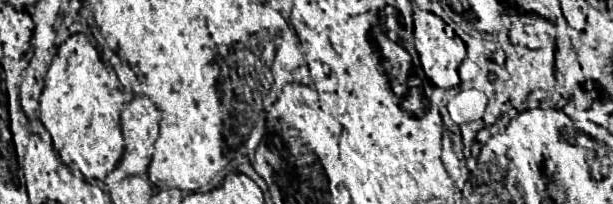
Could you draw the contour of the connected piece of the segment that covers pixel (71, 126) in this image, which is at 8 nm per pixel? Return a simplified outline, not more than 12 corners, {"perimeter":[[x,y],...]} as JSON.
{"perimeter":[[85,34],[45,74],[41,122],[103,178],[123,152],[113,74]]}

